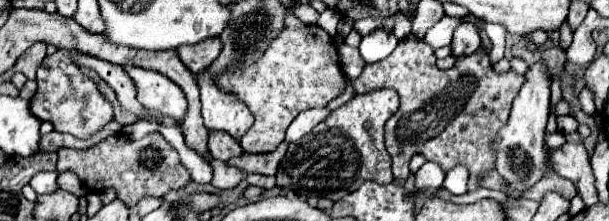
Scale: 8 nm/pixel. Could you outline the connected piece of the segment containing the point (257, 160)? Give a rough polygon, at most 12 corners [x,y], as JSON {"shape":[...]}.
{"shape":[[284,140],[274,152],[244,154],[228,164],[248,174],[274,176],[286,154]]}

